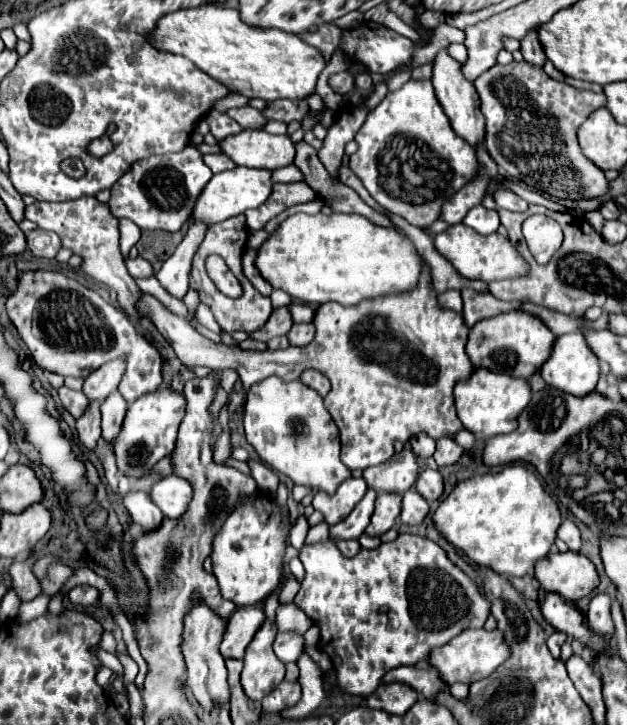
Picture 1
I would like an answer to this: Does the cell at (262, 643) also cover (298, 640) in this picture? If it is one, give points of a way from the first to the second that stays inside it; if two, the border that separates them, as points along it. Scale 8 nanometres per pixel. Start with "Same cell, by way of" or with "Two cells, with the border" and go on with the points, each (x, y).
Two cells, with the border (279, 632), (277, 634), (276, 640), (274, 641), (273, 648), (274, 653), (278, 656), (278, 659), (280, 659), (280, 661), (283, 661), (285, 664)

